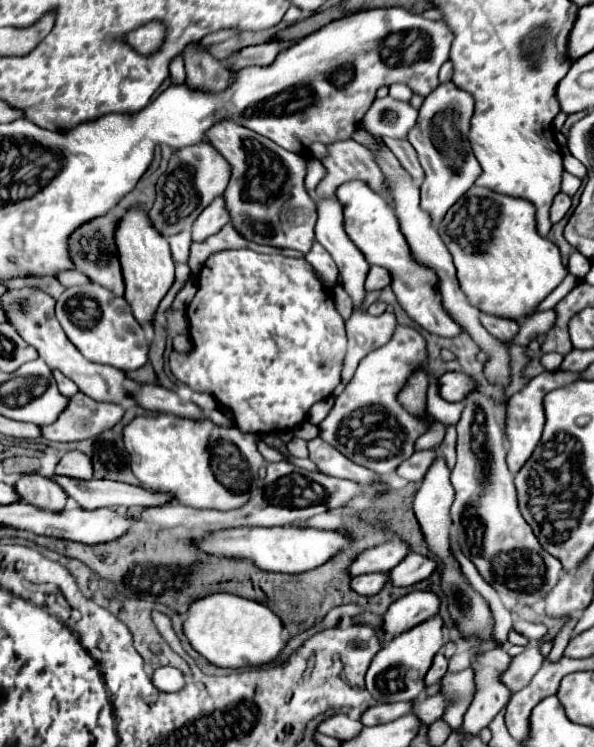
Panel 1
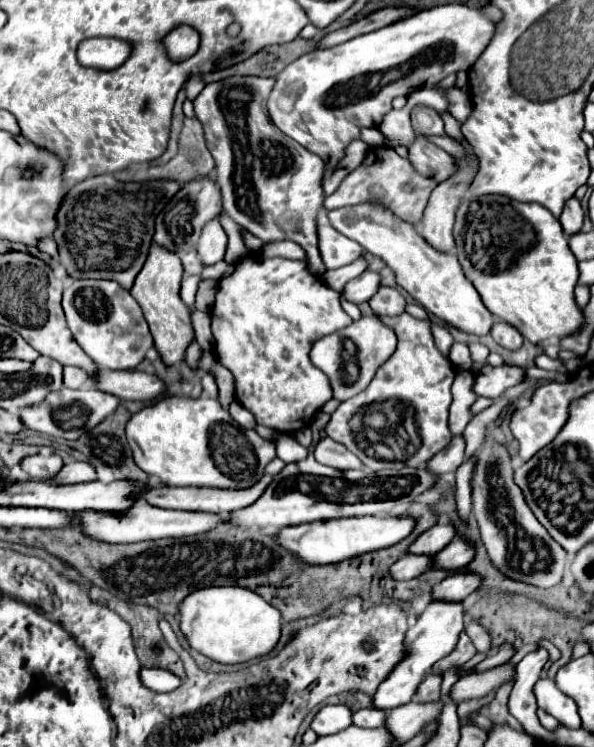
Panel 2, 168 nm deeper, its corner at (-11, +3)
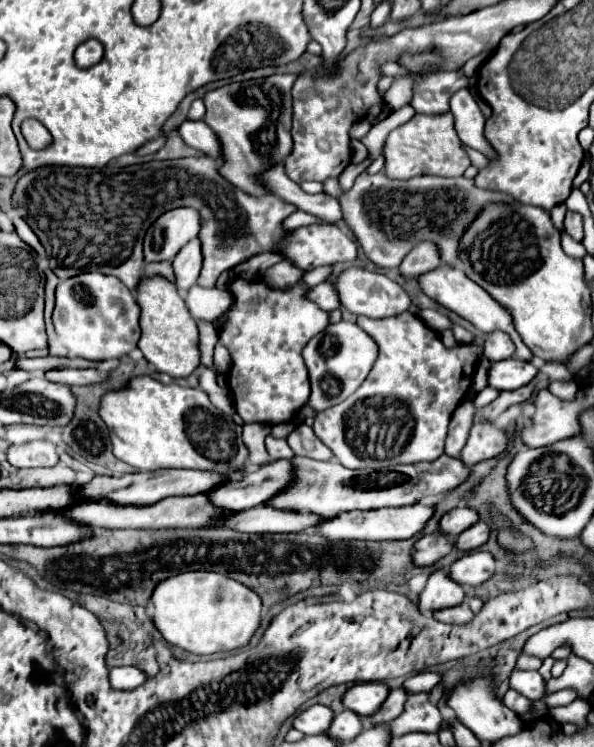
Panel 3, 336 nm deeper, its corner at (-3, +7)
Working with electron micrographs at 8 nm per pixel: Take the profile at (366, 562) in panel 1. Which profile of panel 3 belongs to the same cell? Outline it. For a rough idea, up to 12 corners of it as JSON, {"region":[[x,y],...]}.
{"region":[[469,507],[451,509],[441,517],[439,531],[457,537],[479,521]]}

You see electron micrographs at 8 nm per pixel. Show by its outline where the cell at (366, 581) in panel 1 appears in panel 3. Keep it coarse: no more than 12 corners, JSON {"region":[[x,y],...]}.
{"region":[[443,533],[421,537],[411,551],[415,567],[433,565],[451,551]]}

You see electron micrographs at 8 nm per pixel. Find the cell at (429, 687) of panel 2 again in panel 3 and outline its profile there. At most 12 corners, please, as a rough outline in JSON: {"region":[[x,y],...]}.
{"region":[[391,689],[387,703],[369,719],[391,723],[405,711],[409,693]]}

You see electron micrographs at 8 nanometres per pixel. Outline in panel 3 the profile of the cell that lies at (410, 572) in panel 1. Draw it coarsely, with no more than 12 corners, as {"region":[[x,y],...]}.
{"region":[[477,521],[459,533],[455,547],[461,551],[479,549],[489,537],[485,521]]}

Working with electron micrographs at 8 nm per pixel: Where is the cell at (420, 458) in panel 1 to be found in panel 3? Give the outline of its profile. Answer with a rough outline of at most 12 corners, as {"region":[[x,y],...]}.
{"region":[[473,401],[455,409],[445,455],[459,457],[473,425]]}

